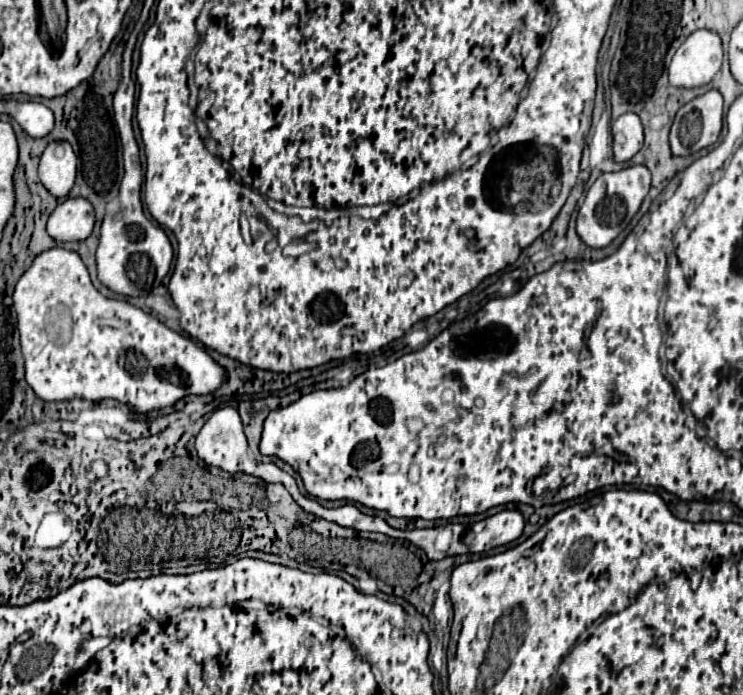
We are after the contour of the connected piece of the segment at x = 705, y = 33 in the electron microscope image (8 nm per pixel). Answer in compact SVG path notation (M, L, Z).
M713 29L693 31L673 55L669 65L669 81L673 87L707 85L721 69L723 45Z

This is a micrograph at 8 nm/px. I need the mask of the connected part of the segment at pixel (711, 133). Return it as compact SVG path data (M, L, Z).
M711 89L685 103L671 127L671 151L675 155L691 155L717 141L723 123L723 95Z

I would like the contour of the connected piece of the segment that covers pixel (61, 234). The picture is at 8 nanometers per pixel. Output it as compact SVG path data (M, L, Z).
M69 197L55 207L47 221L47 233L55 241L81 241L87 239L95 225L93 205L85 197Z

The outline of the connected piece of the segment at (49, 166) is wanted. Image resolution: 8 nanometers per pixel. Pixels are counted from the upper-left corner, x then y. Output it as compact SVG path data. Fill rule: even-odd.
M51 141L41 155L41 183L55 197L67 197L75 183L77 157L69 141Z

